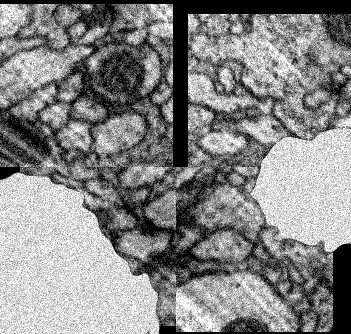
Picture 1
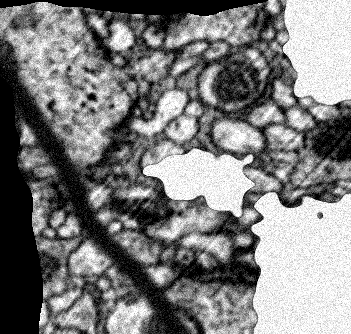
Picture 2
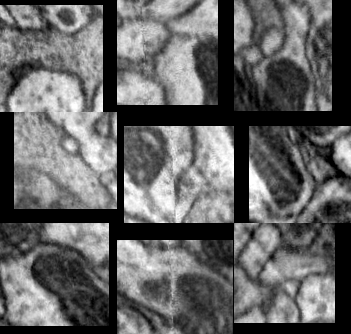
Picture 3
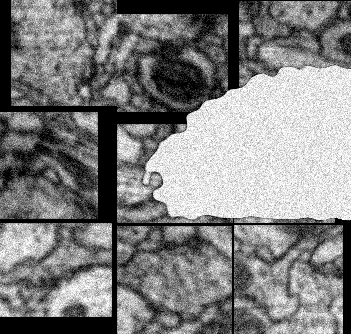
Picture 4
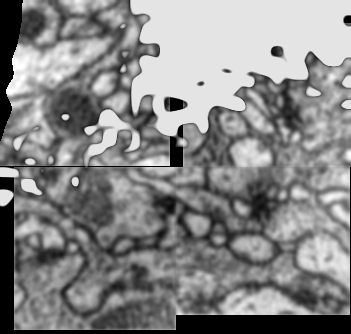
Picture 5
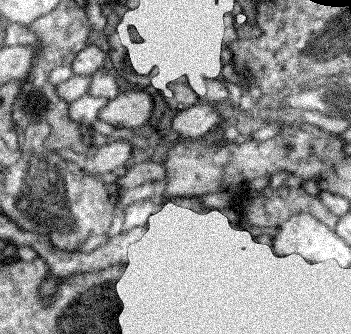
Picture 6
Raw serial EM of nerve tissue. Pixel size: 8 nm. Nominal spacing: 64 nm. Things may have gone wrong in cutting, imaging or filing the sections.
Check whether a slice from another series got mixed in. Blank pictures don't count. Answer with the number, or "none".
3

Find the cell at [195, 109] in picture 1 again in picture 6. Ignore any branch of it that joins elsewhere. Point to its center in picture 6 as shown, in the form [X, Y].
[179, 97]

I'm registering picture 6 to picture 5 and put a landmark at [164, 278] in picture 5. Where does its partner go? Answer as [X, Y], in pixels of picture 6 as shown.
[117, 269]

